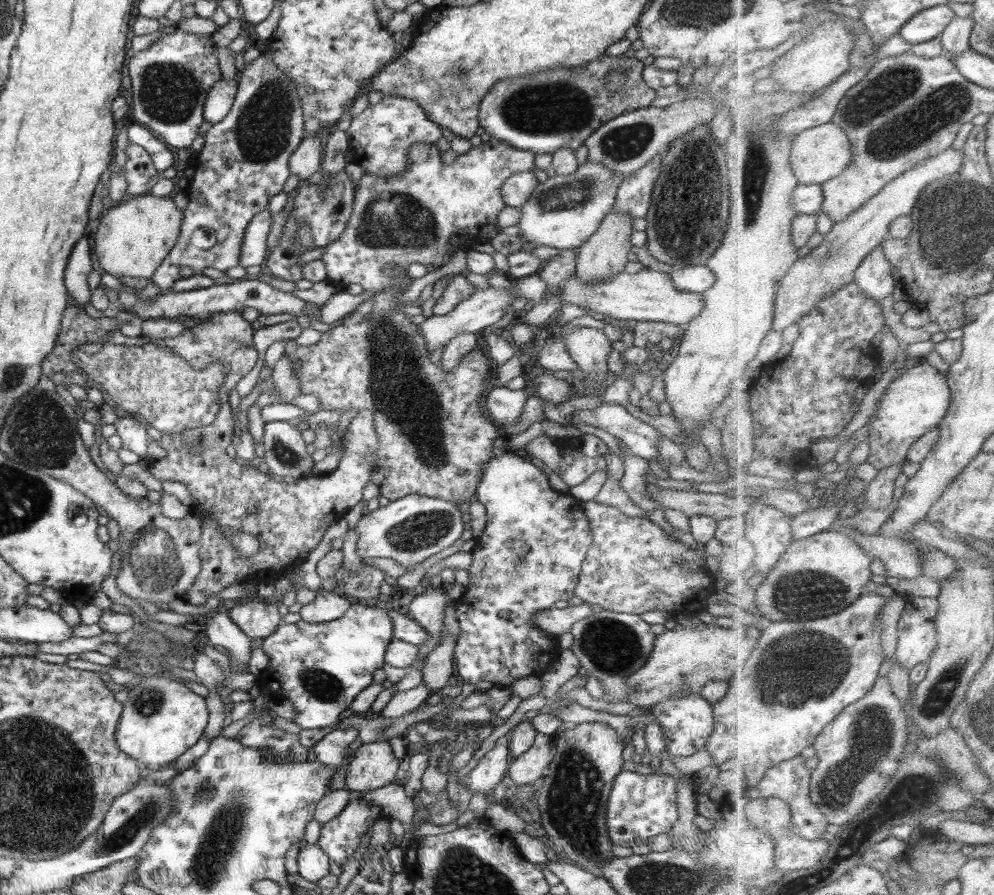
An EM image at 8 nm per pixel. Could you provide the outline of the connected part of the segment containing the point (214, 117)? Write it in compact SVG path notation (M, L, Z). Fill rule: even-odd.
M237 77L234 80L220 78L206 95L203 120L207 120L210 124L222 120L230 112L236 93L238 93Z

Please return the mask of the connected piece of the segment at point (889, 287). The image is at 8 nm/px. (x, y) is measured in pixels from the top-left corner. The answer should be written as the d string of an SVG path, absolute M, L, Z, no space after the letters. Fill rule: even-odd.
M884 244L866 257L857 272L857 281L862 291L876 301L886 300L895 294L898 281L892 274L895 266L884 252Z

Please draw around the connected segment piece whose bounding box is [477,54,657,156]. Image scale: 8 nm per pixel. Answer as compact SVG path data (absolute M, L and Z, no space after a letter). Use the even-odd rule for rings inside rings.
M604 54L587 64L554 70L542 70L536 74L504 80L492 86L479 104L477 122L491 138L504 142L517 150L538 155L554 154L561 149L577 150L585 145L594 131L611 117L650 107L656 91L643 80L645 65L638 58L608 56ZM621 68L628 76L627 83L618 92L604 90L604 77L608 71Z

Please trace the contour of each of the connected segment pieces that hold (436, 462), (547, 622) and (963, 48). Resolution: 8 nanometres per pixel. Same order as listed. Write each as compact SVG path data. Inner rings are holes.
M386 263L386 265L382 265L382 270L388 272L390 276L392 276L392 272L394 272L394 276L400 276L397 278L398 281L404 280L405 282L397 282L397 284L393 284L393 286L388 286L385 290L376 292L373 294L374 297L362 301L356 309L348 313L346 318L342 319L341 324L325 332L320 332L320 340L315 345L302 346L296 343L296 339L284 339L282 355L290 358L290 360L300 362L300 367L298 368L300 395L306 396L306 394L314 394L314 396L317 396L318 400L320 400L321 408L324 410L342 410L342 412L348 412L348 410L370 410L370 413L374 414L374 432L376 432L376 436L378 436L378 449L376 449L374 455L372 455L372 464L374 464L375 469L388 468L388 475L383 478L383 482L381 486L379 486L379 494L382 497L385 497L389 501L396 501L410 494L418 494L428 498L452 502L454 505L459 506L465 501L474 500L478 483L482 481L484 466L494 458L494 454L496 453L492 446L494 439L504 435L502 427L495 425L491 421L484 411L482 404L485 394L490 388L493 388L495 384L492 378L494 372L492 372L492 367L490 368L488 365L488 355L486 355L485 349L477 346L468 352L468 354L464 355L464 357L460 359L458 366L454 367L452 371L444 371L444 369L440 367L440 364L437 365L432 362L428 354L428 347L426 347L426 339L424 339L424 335L422 335L422 329L410 321L406 312L401 311L400 304L398 304L398 298L411 286L414 279L410 277L407 271L404 271L400 265Z
M582 603L577 606L569 605L562 609L552 607L543 612L538 612L532 618L532 621L535 622L537 628L544 630L548 634L560 636L563 633L569 632L576 622L592 613L594 607L590 603Z
M973 16L957 17L950 26L946 28L941 40L944 47L944 53L956 62L957 56L961 56L964 52L971 50L972 36L976 29L977 23Z

